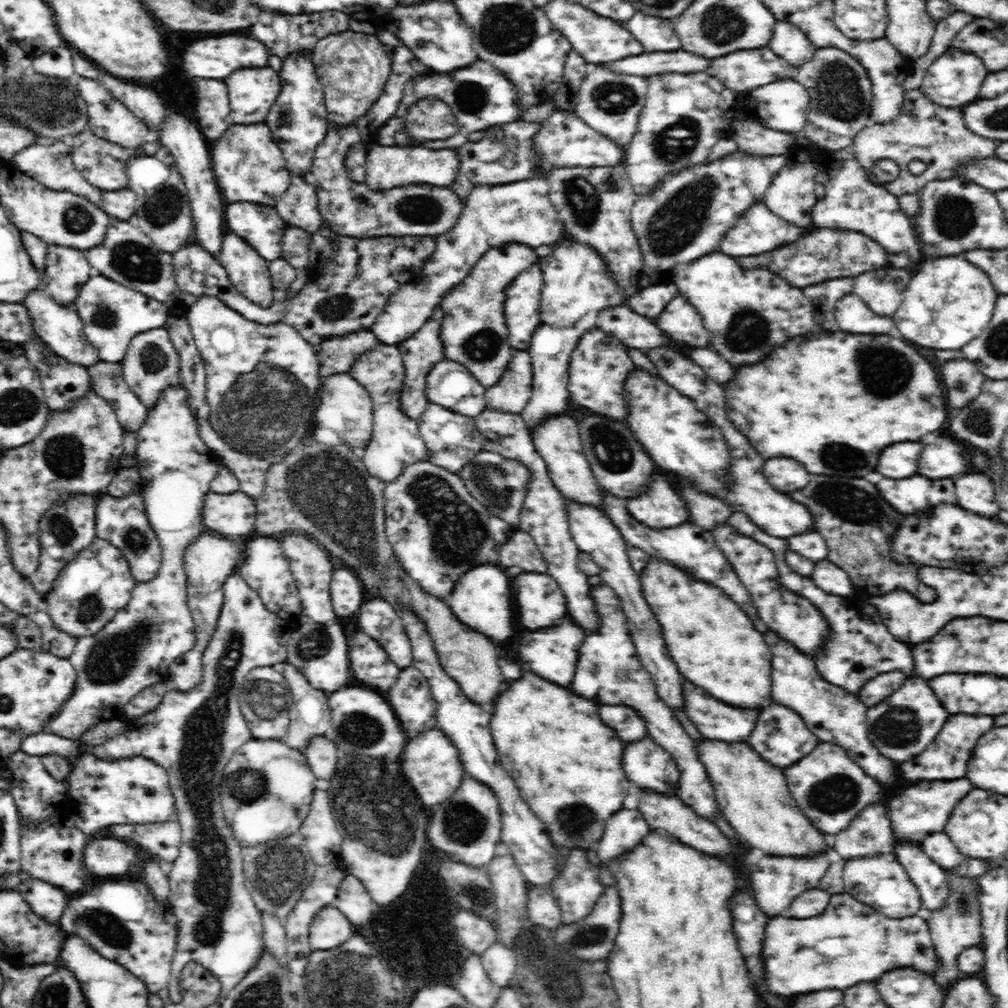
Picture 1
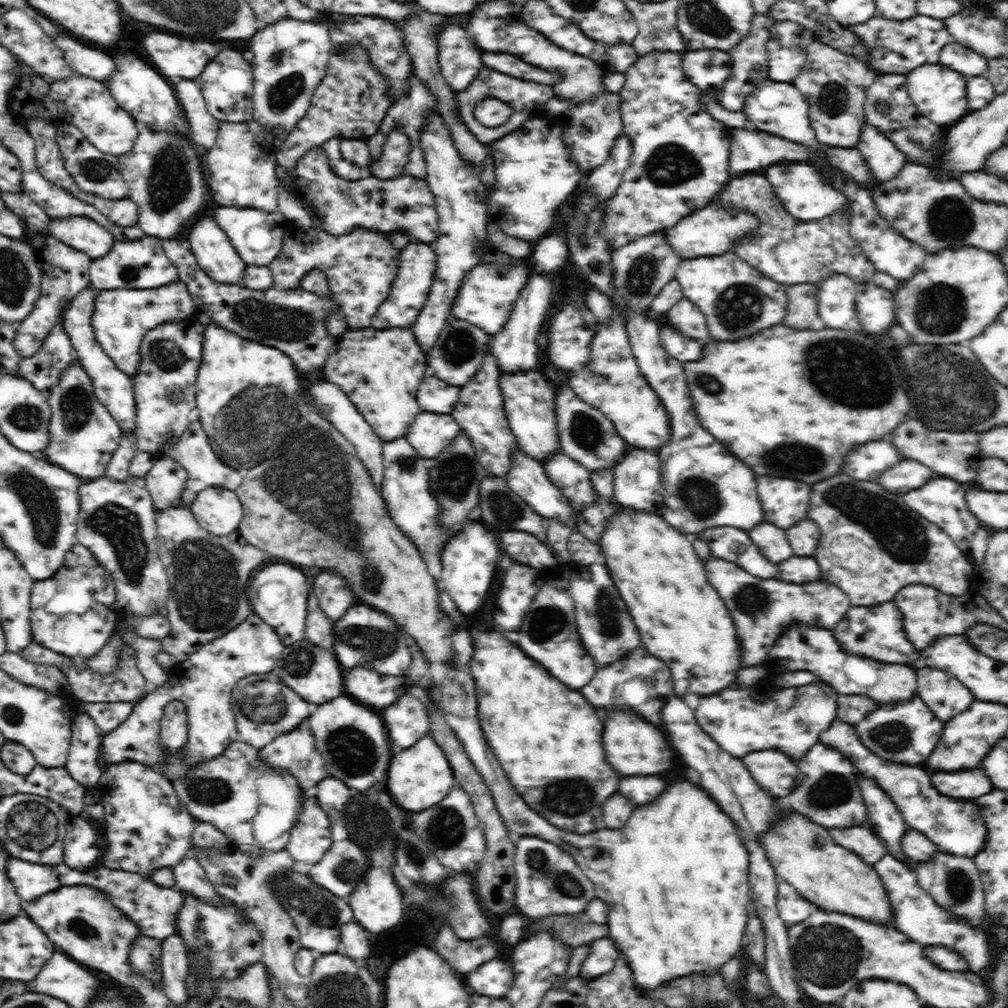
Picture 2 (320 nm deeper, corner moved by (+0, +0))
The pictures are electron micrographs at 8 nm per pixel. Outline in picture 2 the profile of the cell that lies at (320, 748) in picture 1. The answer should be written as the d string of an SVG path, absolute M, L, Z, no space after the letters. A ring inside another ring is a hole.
M334 777L324 778L316 788L318 789L316 798L322 810L328 815L331 824L342 826L343 809L347 806L347 802L350 802L353 791Z

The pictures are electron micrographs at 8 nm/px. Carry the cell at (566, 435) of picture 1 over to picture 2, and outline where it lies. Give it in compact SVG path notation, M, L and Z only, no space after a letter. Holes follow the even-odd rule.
M522 371L518 374L499 373L500 389L503 391L505 413L509 428L516 437L517 446L533 460L546 462L560 452L557 433L556 391L539 371Z

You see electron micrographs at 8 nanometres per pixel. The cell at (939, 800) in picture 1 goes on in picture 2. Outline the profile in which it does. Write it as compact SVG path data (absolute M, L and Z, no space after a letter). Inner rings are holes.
M962 770L954 774L934 774L932 784L938 792L952 798L978 798L990 792L990 782L986 782L986 774L982 770Z

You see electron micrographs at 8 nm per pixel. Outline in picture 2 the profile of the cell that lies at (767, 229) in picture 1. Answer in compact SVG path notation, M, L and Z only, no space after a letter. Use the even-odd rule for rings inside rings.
M710 204L702 210L698 210L696 214L684 218L682 222L676 223L672 228L665 229L668 243L676 249L677 254L682 259L698 258L701 256L710 256L712 254L722 254L726 250L730 250L732 242L752 234L758 228L758 220L756 216L744 212L736 208L734 212L720 208L718 204Z

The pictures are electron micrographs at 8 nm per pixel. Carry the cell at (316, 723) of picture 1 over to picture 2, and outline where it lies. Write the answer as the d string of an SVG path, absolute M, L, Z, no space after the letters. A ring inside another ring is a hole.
M307 721L277 736L260 749L260 754L273 768L292 771L305 792L328 777L324 757L316 746L316 738Z

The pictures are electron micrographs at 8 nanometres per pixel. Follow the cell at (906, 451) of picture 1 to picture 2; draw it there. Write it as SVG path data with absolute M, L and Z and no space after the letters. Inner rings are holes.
M868 442L862 450L858 450L858 454L854 454L854 458L850 458L850 466L842 472L858 480L874 480L884 470L904 459L902 456L904 454L890 442Z

